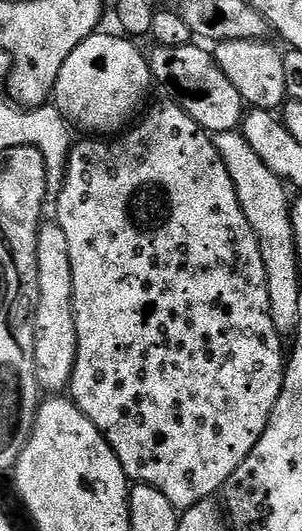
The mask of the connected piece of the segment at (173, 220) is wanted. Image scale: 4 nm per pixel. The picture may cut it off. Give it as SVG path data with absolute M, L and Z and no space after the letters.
M175 102L156 104L144 114L127 130L111 138L86 138L90 140L73 143L64 170L64 185L54 201L54 220L66 234L70 246L70 274L74 274L72 305L78 346L70 399L82 414L86 414L86 418L90 418L90 422L94 422L94 426L98 426L118 462L122 462L122 470L129 481L158 490L176 509L183 510L215 497L230 474L234 474L250 450L254 450L258 438L262 438L284 385L286 344L270 318L265 263L262 262L258 240L239 205L234 182L215 149L211 135Z

